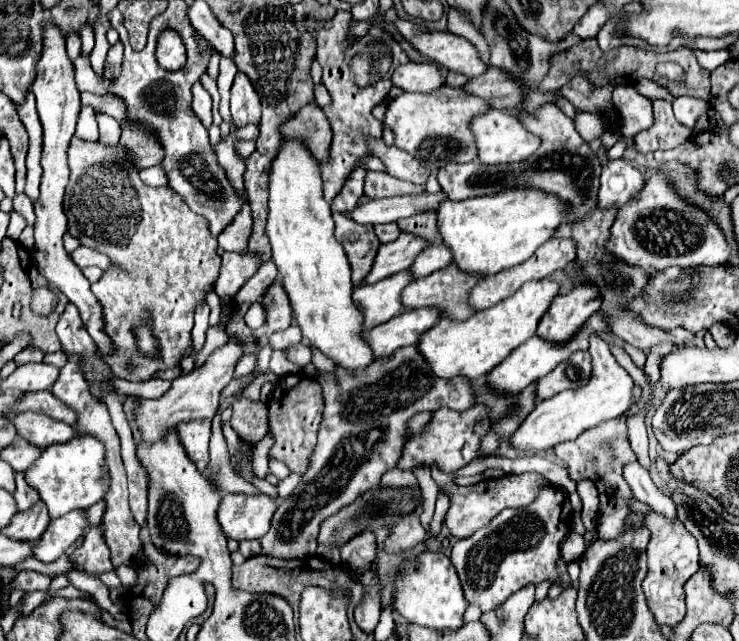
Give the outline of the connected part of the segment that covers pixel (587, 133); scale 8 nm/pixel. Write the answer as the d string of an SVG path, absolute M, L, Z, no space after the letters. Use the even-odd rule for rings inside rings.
M578 112L574 124L581 137L588 143L599 138L607 128L603 117L587 112Z

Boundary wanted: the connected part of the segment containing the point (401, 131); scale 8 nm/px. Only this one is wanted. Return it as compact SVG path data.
M441 86L431 94L423 94L423 92L405 92L397 98L393 98L387 106L387 112L383 116L383 126L389 128L395 134L395 146L401 150L411 152L411 156L415 156L421 164L427 164L427 168L431 168L431 172L437 172L439 168L443 168L447 162L471 162L475 160L475 140L471 140L471 130L467 130L467 124L473 116L487 112L487 104L483 104L483 100L479 100L477 96L471 96L467 92L463 92L461 88L451 88L451 86Z

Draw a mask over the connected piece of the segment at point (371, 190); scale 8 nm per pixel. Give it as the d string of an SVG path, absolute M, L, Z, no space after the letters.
M367 170L365 175L364 193L371 199L392 197L395 194L416 195L425 191L424 185L397 180L385 172Z

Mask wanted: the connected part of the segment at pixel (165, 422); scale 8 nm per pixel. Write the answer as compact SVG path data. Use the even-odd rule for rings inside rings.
M229 338L227 344L221 346L219 350L215 350L199 370L175 378L171 382L171 388L161 398L147 400L147 402L141 398L137 408L133 410L135 424L141 432L141 438L147 440L147 444L153 444L153 442L161 440L169 430L175 430L177 424L181 424L181 422L189 422L195 418L211 420L219 408L219 392L231 382L235 364L241 356L243 356L243 350L241 350L239 342L235 338Z

